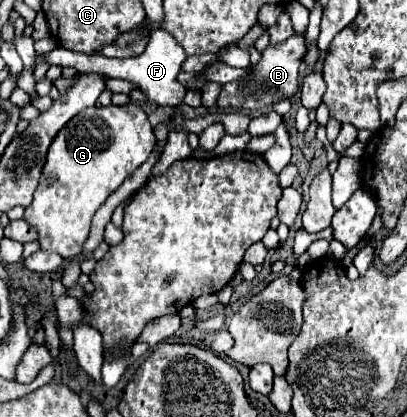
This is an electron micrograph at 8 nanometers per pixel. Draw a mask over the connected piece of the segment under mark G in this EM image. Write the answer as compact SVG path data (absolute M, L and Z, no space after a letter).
M135 102L105 108L93 106L73 116L49 146L33 204L25 208L25 222L37 228L41 248L53 250L65 260L81 254L93 214L149 158L153 146L153 128L143 108Z

